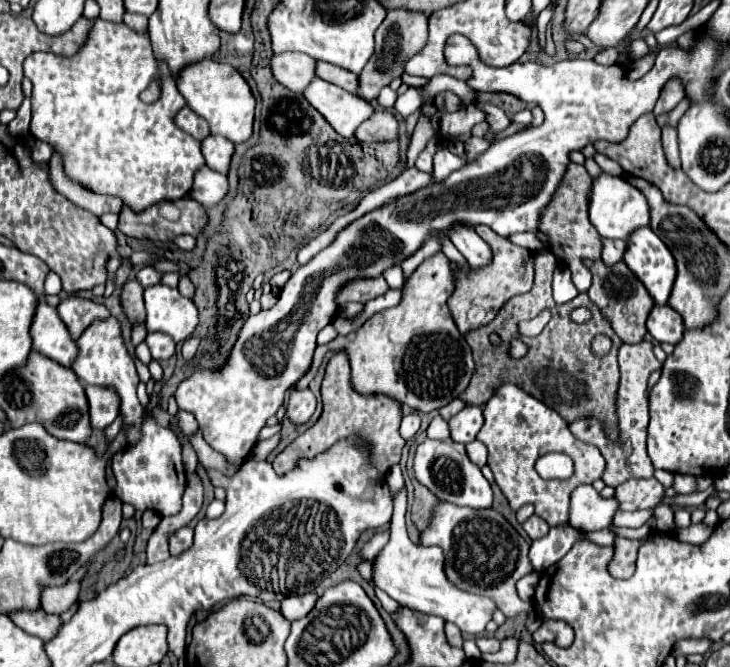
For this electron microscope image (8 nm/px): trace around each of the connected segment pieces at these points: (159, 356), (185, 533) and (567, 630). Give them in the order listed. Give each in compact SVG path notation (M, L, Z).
M148 333L146 335L146 345L148 345L148 349L150 349L150 353L156 361L170 359L176 351L176 343L166 333Z
M182 527L170 535L170 555L180 555L192 545L192 529Z
M546 619L542 621L540 629L532 633L532 639L536 643L554 643L558 647L570 647L572 641L574 641L574 631L568 623L564 621L554 621L554 619Z

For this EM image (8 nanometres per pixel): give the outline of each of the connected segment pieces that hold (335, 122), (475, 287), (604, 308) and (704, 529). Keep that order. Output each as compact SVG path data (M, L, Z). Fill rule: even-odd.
M312 79L302 95L342 137L354 137L356 127L374 111L364 99L322 79Z
M484 225L478 227L478 235L490 245L492 261L486 267L470 269L466 275L464 275L464 269L456 262L451 262L452 275L454 275L454 291L448 297L448 309L454 317L454 323L460 329L460 333L468 333L468 331L472 331L476 327L482 327L488 321L492 321L492 317L496 317L496 311L504 305L504 301L508 301L514 295L528 293L534 283L532 251L510 245L504 237L492 233L492 229L488 229ZM470 313L476 313L476 317L474 315L470 317Z
M584 261L584 265L590 269L592 273L592 287L588 289L588 297L594 305L598 305L598 309L602 311L602 315L612 323L614 333L624 341L624 343L640 343L646 335L646 319L648 313L652 309L652 297L648 295L648 291L644 289L644 285L638 281L638 277L622 263L618 261L616 265L608 267L602 261Z
M702 523L691 524L687 528L677 529L675 535L678 540L686 543L696 543L702 545L710 535L712 535L712 527L706 526Z

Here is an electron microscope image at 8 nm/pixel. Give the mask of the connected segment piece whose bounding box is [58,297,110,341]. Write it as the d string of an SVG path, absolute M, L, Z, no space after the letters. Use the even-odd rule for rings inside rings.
M68 297L58 305L58 315L66 323L70 337L78 341L80 335L90 327L90 323L98 319L108 319L110 311L104 305L94 303L90 299Z

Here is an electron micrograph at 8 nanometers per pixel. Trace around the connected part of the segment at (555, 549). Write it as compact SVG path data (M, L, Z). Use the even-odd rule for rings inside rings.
M560 525L560 527L550 527L548 535L534 541L530 545L530 563L534 569L546 569L554 563L558 563L570 549L576 541L582 541L578 531L572 529L570 525Z

